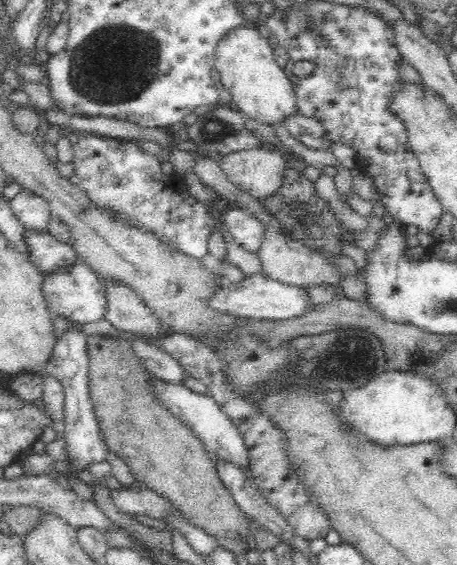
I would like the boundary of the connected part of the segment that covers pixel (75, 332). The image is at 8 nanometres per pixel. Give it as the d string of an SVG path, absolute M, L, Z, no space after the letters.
M79 325L71 326L58 338L53 355L45 367L45 374L57 378L64 388L64 440L73 471L84 471L91 463L107 461L108 449L101 439L97 418L88 391L87 334Z

